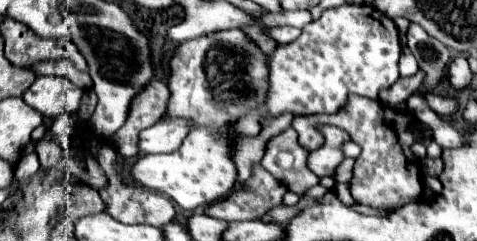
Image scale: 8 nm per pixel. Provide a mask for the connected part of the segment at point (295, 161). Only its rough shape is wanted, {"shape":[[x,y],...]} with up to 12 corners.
{"shape":[[294,128],[268,140],[262,166],[298,196],[320,178]]}

